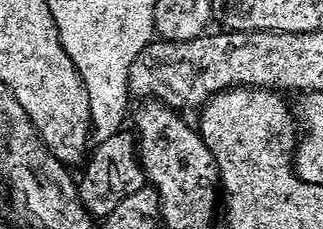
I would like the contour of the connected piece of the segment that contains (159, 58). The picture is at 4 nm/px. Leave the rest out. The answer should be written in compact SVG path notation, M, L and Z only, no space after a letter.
M234 30L231 35L203 33L179 43L151 41L128 69L127 92L133 98L157 101L171 109L198 109L220 91L235 85L258 85L261 79L267 88L282 93L298 91L294 83L302 83L302 79L294 79L298 75L294 71L294 47L298 47L294 32Z

